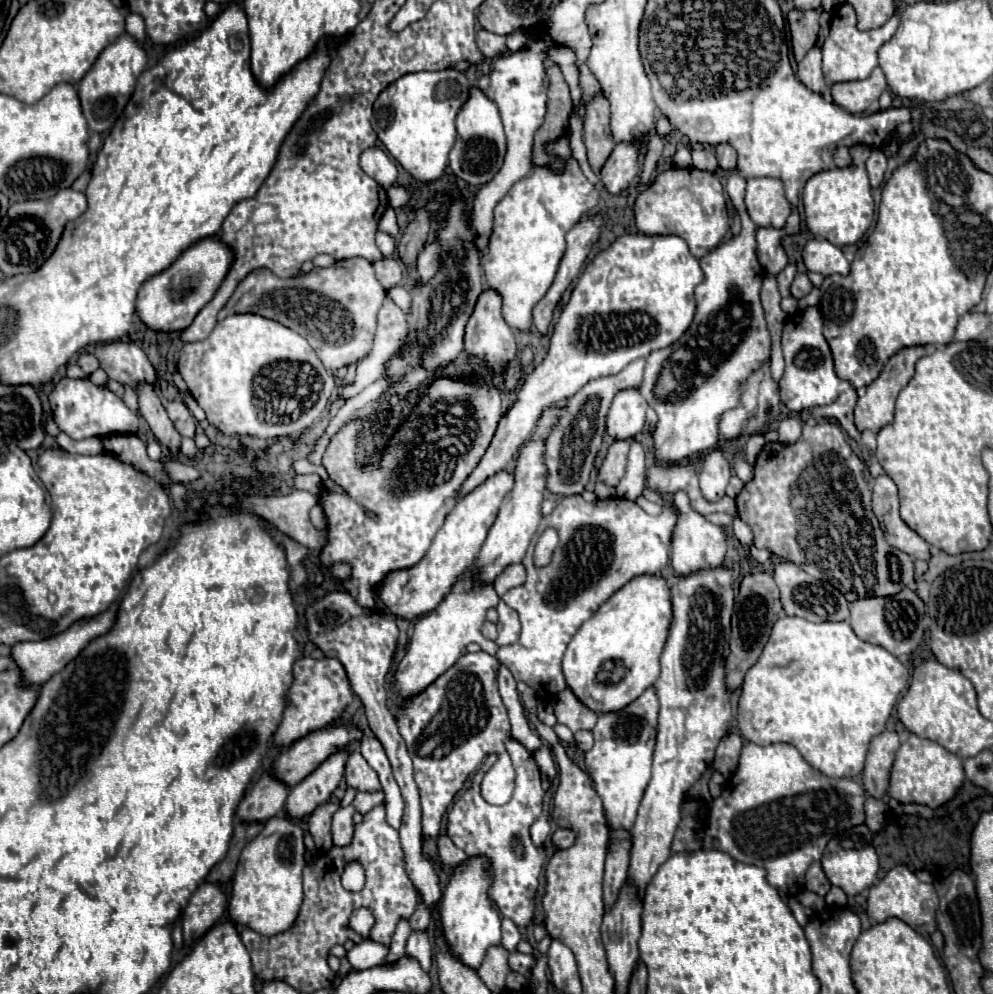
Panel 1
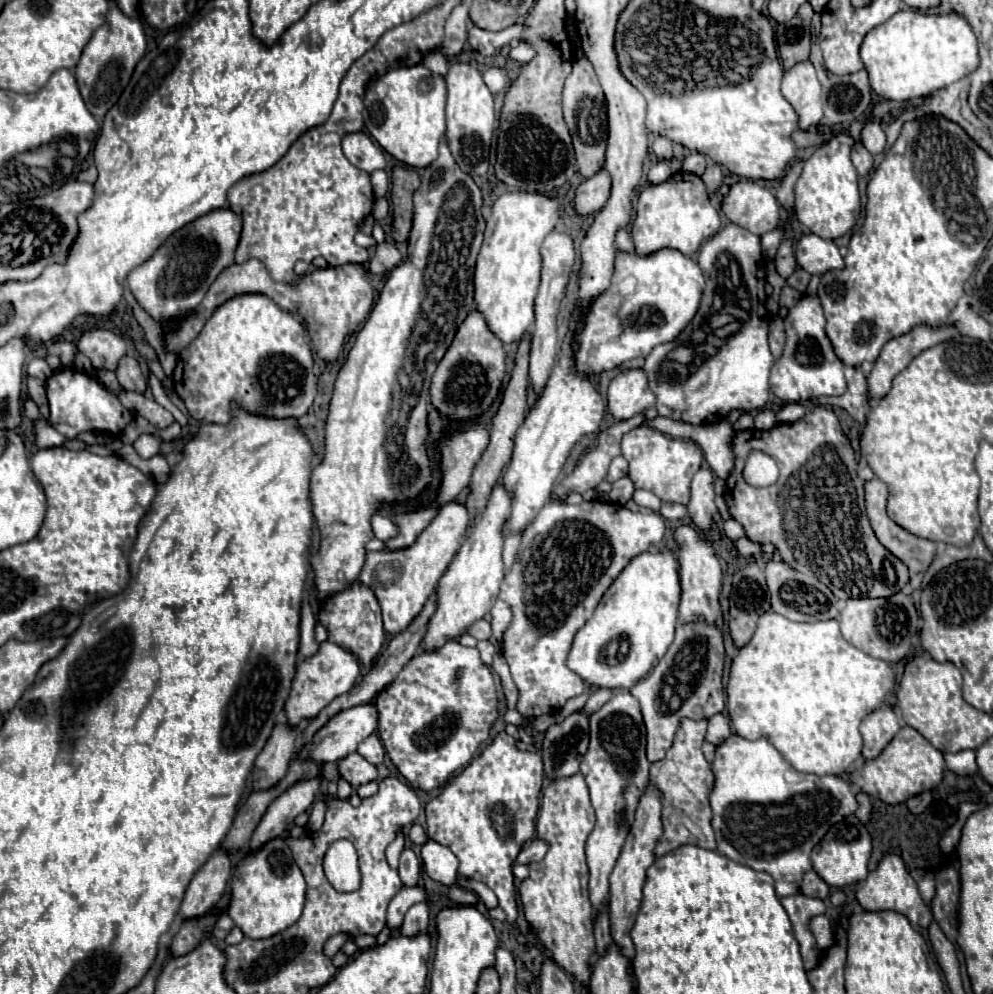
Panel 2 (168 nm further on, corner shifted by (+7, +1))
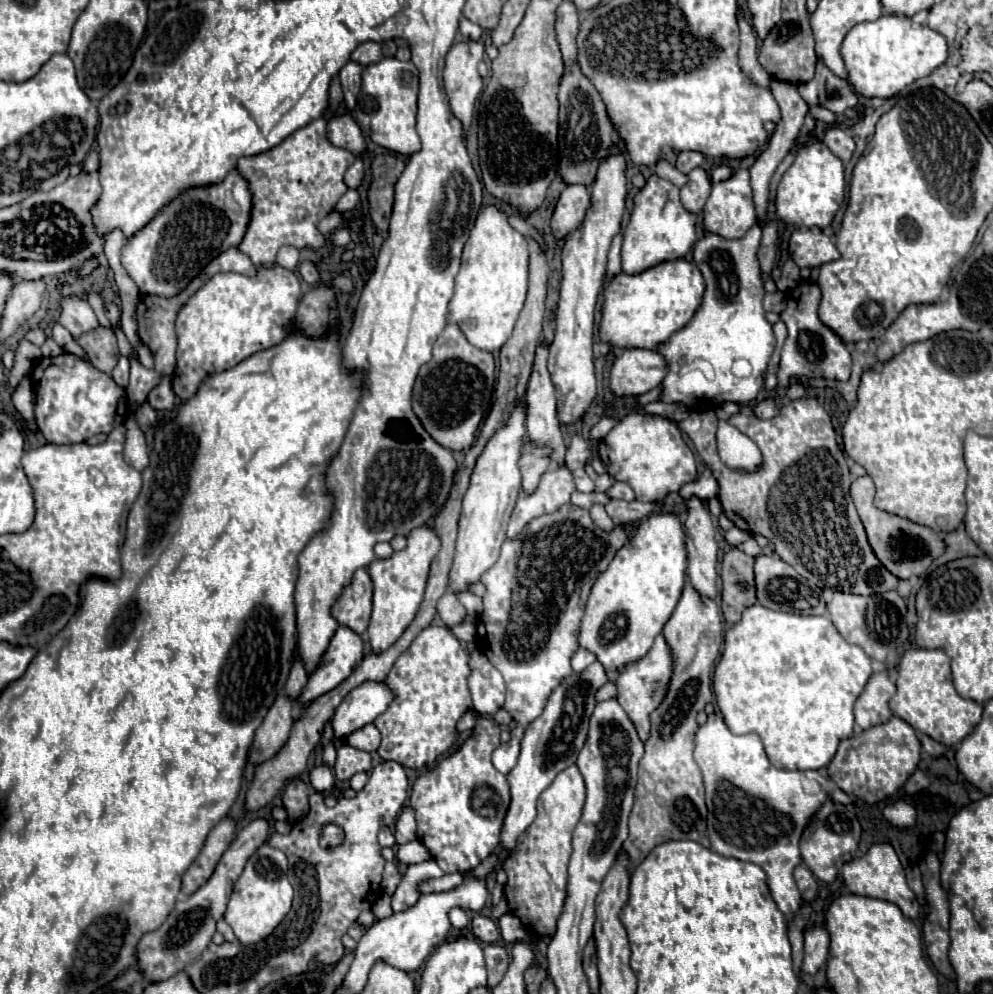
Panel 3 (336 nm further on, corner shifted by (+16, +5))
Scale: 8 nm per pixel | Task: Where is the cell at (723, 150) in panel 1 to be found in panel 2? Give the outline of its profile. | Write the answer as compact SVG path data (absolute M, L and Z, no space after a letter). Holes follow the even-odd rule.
M711 163L711 165L705 169L705 173L701 175L701 179L703 179L703 183L705 183L707 195L713 195L713 193L719 189L719 185L723 183L723 171L721 171L721 167L719 167L717 163Z

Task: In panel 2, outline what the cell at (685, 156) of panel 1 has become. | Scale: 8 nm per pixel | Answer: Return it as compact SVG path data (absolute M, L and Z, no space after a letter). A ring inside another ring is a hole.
M673 159L673 161L659 161L659 163L653 165L651 171L647 173L647 181L649 181L651 185L663 183L665 179L669 179L669 175L677 173L679 169L681 169L681 165L679 165L677 159Z

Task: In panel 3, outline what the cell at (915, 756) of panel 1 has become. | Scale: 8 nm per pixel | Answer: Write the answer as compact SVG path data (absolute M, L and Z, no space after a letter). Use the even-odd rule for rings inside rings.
M892 717L884 725L860 731L840 743L836 757L828 765L828 775L838 783L842 791L854 797L862 797L866 803L876 803L898 793L906 779L916 771L920 761L920 739L916 731L900 717Z

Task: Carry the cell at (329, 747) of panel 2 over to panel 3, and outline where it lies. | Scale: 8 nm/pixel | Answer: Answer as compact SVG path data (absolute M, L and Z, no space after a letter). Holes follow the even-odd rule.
M362 683L352 689L332 717L334 739L346 739L352 731L372 723L392 703L392 693L384 683Z

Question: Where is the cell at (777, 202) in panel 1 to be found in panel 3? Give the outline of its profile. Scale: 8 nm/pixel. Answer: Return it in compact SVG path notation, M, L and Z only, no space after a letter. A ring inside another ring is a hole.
M736 171L730 179L716 183L712 187L712 193L704 205L704 223L710 233L724 235L726 239L738 239L742 237L752 225L758 223L758 213L752 199L752 187L750 187L750 175L748 171Z

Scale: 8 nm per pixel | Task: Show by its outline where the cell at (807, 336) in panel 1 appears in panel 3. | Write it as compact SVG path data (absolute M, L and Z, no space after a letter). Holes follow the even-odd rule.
M802 283L798 285L790 297L786 309L780 313L780 319L788 327L788 337L782 349L780 357L780 371L778 371L778 387L788 387L788 381L794 377L806 375L806 377L822 377L822 379L836 379L836 381L848 381L852 359L846 349L846 345L840 341L836 333L832 333L828 327L824 327L816 315L820 305L820 289L814 283Z

